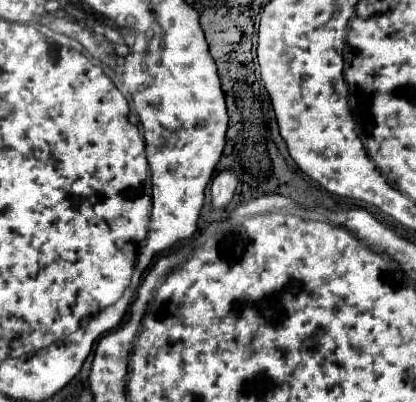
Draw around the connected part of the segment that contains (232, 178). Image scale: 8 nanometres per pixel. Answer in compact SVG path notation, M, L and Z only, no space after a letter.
M223 169L217 173L217 177L211 183L211 201L215 209L225 209L229 205L237 183L239 183L239 177L235 169Z

